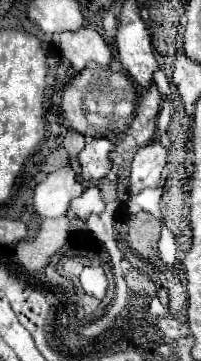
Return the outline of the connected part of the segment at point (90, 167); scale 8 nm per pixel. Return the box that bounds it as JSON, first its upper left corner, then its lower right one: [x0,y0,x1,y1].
[79,138,113,180]

